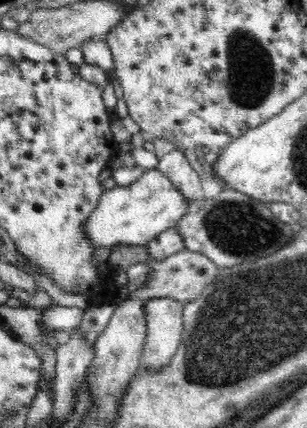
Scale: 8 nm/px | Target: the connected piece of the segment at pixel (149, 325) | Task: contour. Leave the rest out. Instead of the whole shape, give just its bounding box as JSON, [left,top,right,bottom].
[141,296,184,370]

